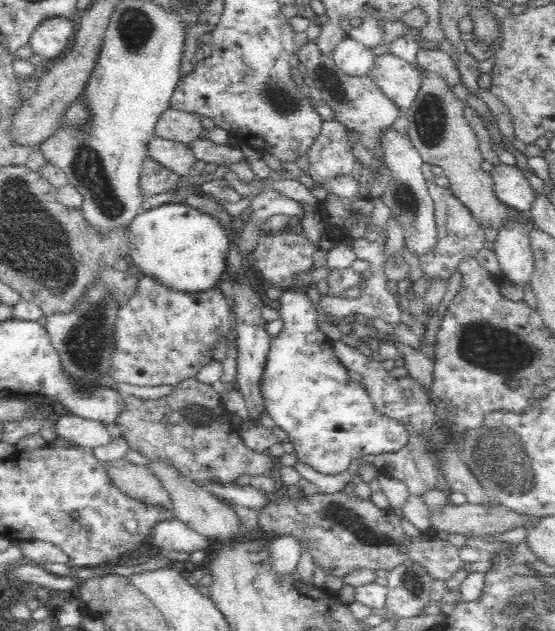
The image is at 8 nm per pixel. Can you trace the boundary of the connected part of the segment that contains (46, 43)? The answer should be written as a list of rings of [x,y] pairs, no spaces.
[[[61,18],[42,22],[30,38],[33,53],[37,54],[44,63],[59,60],[61,52],[72,42],[73,24]]]

